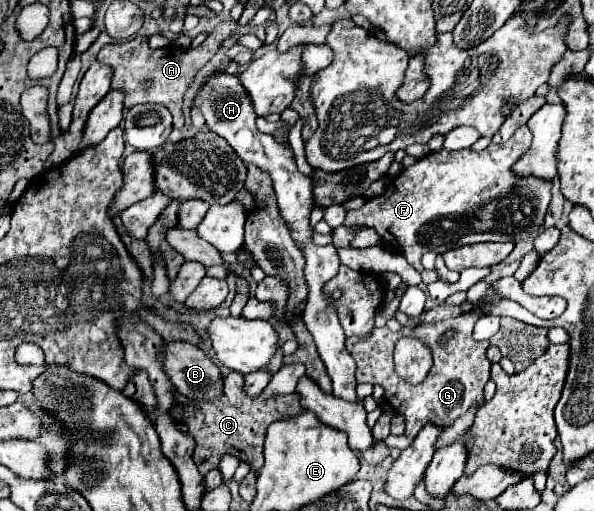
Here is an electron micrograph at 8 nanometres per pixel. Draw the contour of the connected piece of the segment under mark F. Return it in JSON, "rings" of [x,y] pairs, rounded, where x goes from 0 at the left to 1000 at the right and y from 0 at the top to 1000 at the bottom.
{"rings":[[[879,245],[859,276],[822,284],[815,295],[737,295],[677,331],[657,366],[613,405],[589,413],[579,440],[630,444],[643,472],[673,491],[707,530],[715,556],[736,550],[729,530],[712,530],[707,503],[717,491],[751,495],[754,487],[811,472],[882,472],[899,468],[916,440],[929,389],[926,350],[869,346],[862,323],[892,292],[896,260]]]}

